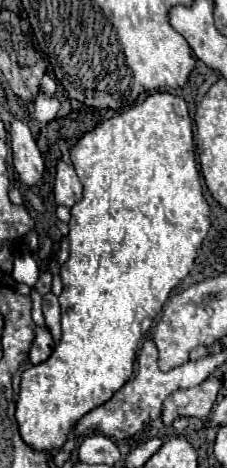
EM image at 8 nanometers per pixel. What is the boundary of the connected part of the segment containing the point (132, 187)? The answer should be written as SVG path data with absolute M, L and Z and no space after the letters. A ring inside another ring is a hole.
M160 91L160 93L152 93L148 95L140 105L130 107L124 113L114 115L112 119L104 121L102 125L98 125L96 129L92 129L90 133L86 133L74 147L72 155L70 155L74 169L80 177L80 183L84 187L84 195L82 199L72 207L72 219L70 219L70 257L66 259L66 263L60 265L60 277L64 283L64 289L60 293L60 307L62 307L62 337L58 341L58 345L54 347L52 355L38 365L28 367L22 373L22 381L20 381L20 399L16 405L16 421L18 421L18 429L20 435L26 443L30 443L30 447L34 447L36 451L52 451L52 449L60 449L66 439L70 437L74 425L78 423L80 417L84 417L88 411L100 407L102 403L106 403L132 375L132 365L136 359L136 349L138 345L144 341L144 335L150 331L156 315L160 313L164 301L168 299L170 291L190 273L194 259L198 255L198 247L202 245L204 237L208 235L210 229L210 207L204 199L202 183L200 183L200 173L196 169L196 157L194 157L194 139L192 139L192 123L190 123L190 115L188 115L188 107L186 101L178 95Z

